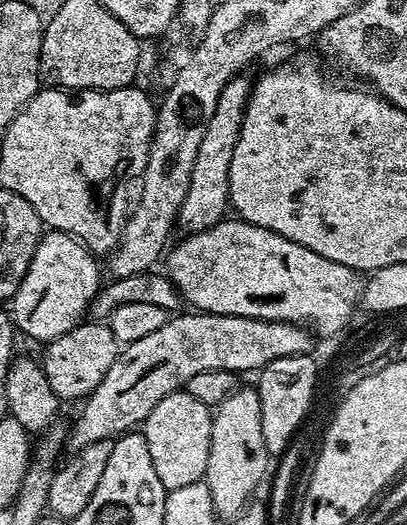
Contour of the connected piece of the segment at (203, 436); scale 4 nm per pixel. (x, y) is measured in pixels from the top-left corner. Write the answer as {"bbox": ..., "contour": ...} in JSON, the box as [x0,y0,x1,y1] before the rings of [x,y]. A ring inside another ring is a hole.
{"bbox":[141,389,212,492],"contour":[[[180,389],[162,399],[141,424],[143,436],[149,445],[149,457],[153,457],[153,469],[157,469],[157,477],[161,477],[161,485],[167,492],[182,489],[184,485],[193,485],[203,479],[205,465],[209,465],[212,414],[212,408],[201,405],[201,401],[197,401],[197,397],[193,397],[186,389]]]}

